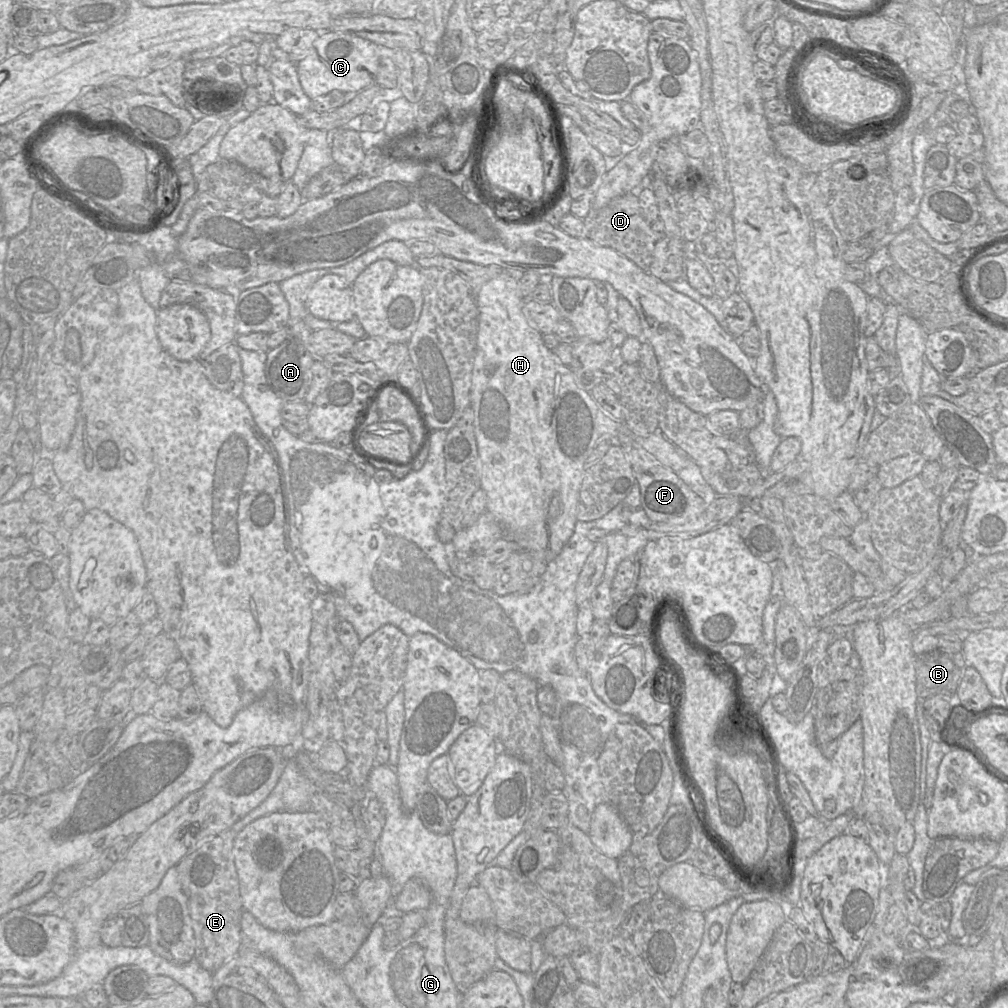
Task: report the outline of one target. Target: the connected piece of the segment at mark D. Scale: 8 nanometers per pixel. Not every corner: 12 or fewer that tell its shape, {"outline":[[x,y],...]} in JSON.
{"outline":[[638,191],[591,209],[585,236],[648,272],[655,241]]}

